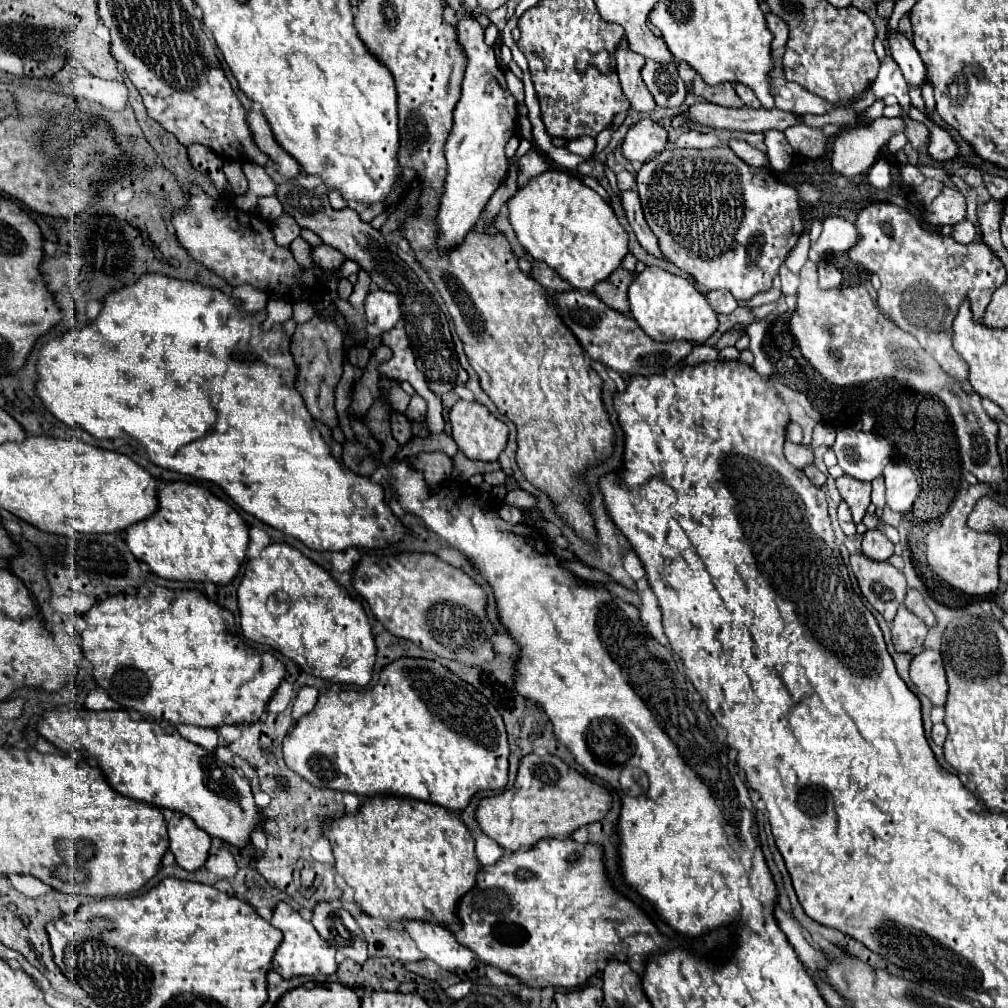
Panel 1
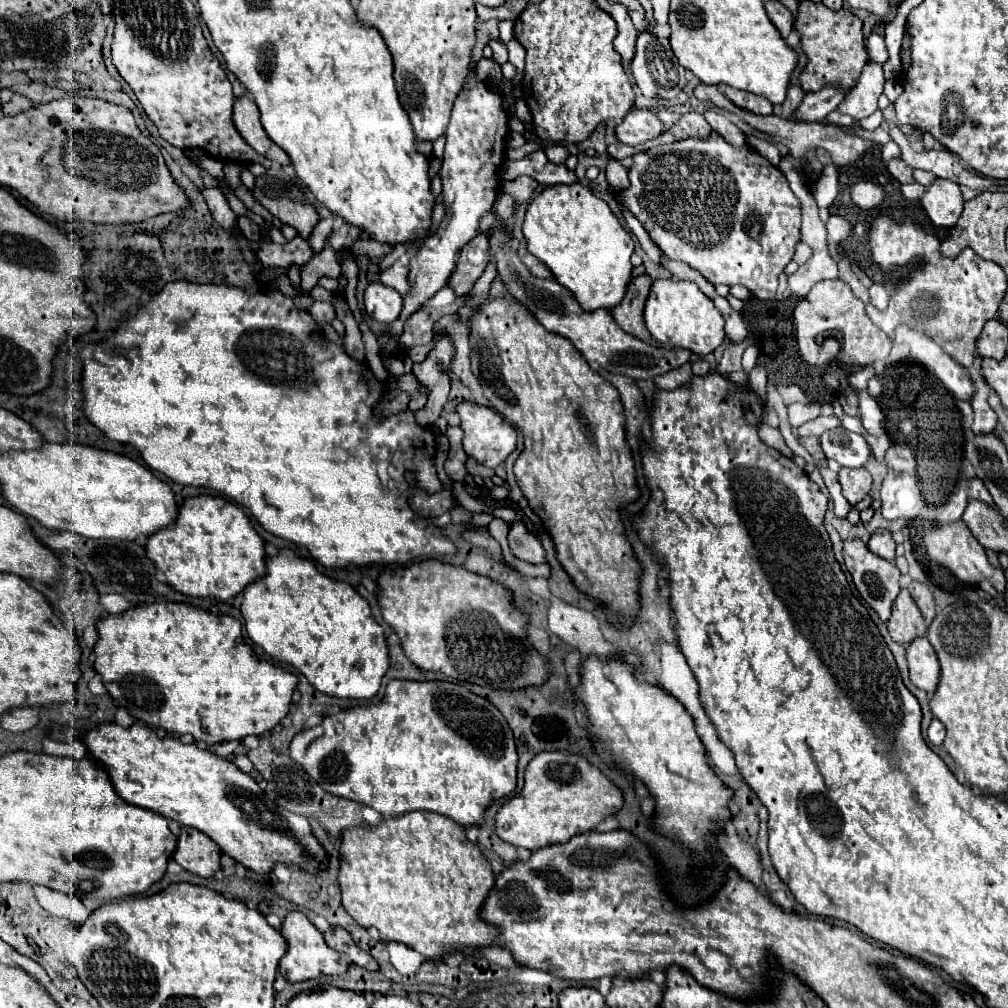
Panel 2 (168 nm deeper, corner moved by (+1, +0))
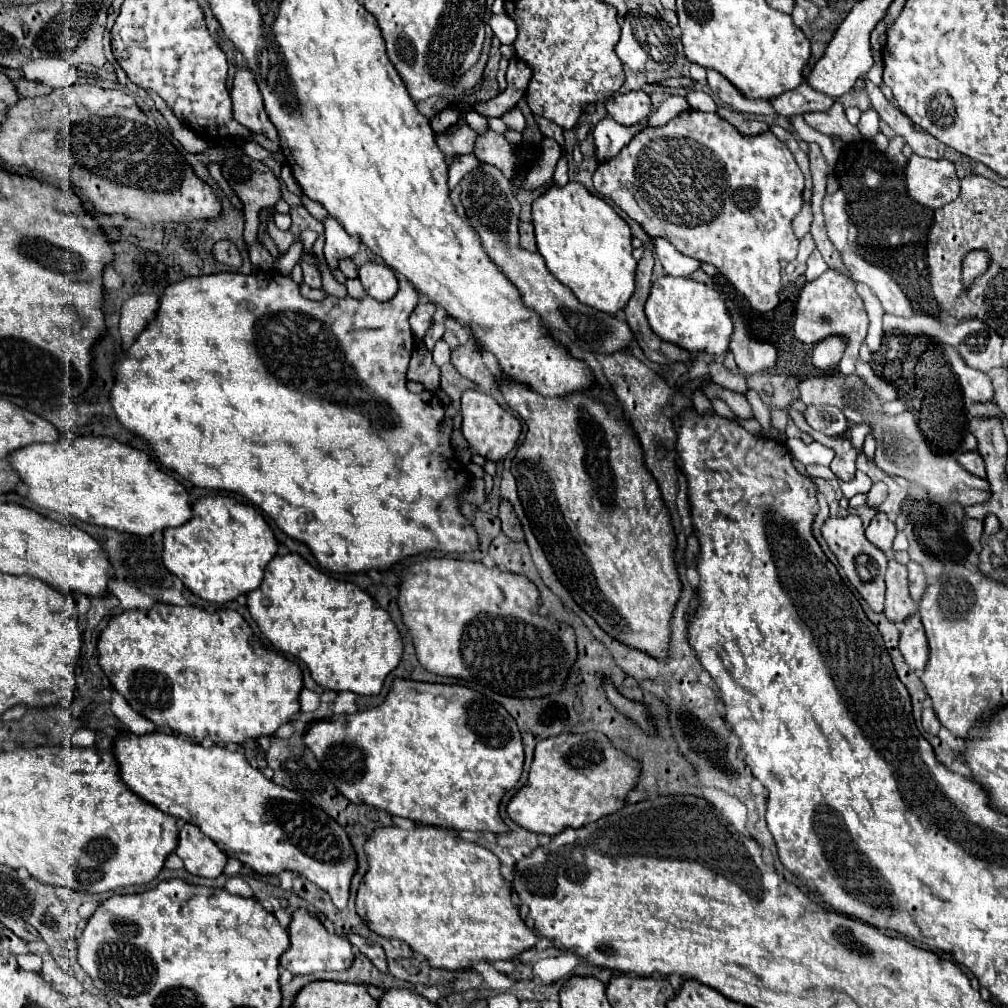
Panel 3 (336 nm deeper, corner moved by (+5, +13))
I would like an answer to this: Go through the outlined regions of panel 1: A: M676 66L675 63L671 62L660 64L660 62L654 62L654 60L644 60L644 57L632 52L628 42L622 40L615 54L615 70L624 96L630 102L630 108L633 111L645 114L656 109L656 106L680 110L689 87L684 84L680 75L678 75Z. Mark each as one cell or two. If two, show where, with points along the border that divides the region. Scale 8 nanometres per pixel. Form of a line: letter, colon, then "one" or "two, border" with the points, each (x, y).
A: two, border (645, 60), (640, 72), (641, 79), (657, 105)

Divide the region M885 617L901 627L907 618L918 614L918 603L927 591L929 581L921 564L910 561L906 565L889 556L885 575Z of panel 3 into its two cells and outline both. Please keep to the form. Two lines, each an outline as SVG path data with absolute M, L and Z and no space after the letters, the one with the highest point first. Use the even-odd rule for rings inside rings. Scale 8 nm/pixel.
M889 556L885 582L886 598L882 612L890 622L901 627L907 618L918 614L918 603L913 601L909 593L906 565Z
M910 561L906 564L908 569L909 593L913 601L920 603L927 591L929 581L921 564Z

